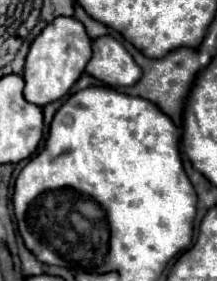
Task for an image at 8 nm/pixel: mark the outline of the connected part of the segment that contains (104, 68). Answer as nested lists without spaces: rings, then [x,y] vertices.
[[[111,35],[93,41],[93,57],[87,63],[87,73],[109,87],[129,87],[141,77],[139,65]]]

